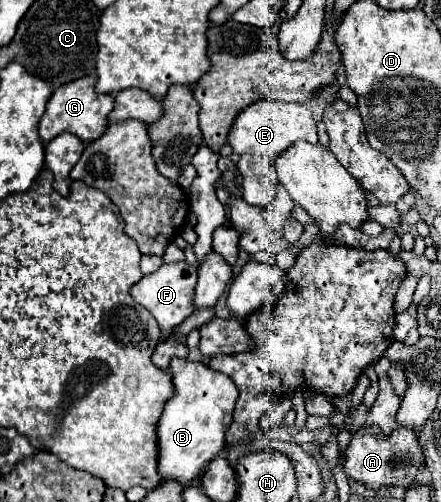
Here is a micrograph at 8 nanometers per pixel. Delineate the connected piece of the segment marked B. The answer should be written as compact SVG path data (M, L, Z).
M174 357L172 377L176 393L166 403L158 425L160 473L164 479L188 483L202 471L202 465L206 465L224 449L224 433L232 423L238 389L228 375L214 371L202 361Z

